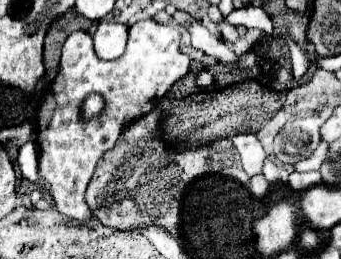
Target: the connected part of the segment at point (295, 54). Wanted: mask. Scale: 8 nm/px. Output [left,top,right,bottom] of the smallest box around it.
[283,37,311,83]

